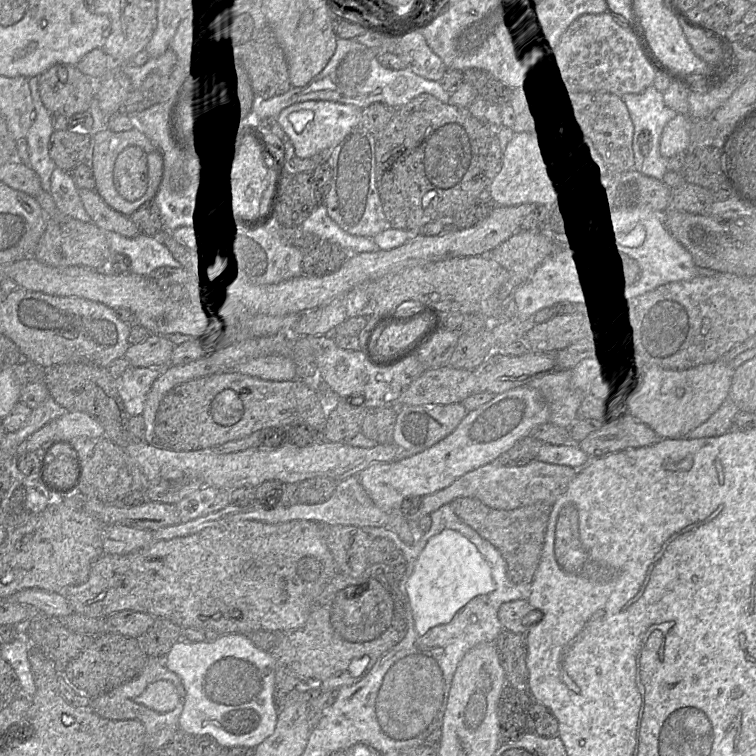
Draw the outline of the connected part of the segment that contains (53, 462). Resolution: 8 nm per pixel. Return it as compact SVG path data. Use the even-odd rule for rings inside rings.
M55 445L45 452L43 464L45 465L42 476L45 483L53 490L62 492L70 489L78 478L75 452L63 445ZM64 450L64 454L56 457L57 453Z

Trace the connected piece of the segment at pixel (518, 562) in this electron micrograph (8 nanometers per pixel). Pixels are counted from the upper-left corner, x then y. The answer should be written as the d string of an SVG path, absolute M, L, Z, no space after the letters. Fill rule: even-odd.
M471 497L457 498L451 505L455 514L464 523L488 540L500 552L505 561L508 579L518 586L530 586L540 562L553 505L538 502L512 510L499 510Z

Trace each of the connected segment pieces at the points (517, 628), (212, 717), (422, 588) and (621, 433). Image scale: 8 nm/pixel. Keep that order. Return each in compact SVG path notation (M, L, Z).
M520 599L503 603L499 607L498 618L502 629L525 637L529 628L542 620L543 614L531 606L527 599Z
M220 635L213 642L180 639L164 659L166 667L182 681L186 691L179 728L194 736L211 736L222 748L256 748L276 728L279 711L275 707L275 660L258 649L249 635Z
M452 529L443 530L428 540L407 582L416 631L419 635L424 635L436 625L447 624L471 599L480 594L492 594L495 588L491 568L477 547L461 533Z
M633 415L608 419L579 443L579 447L592 458L628 448L639 448L657 443L661 438Z

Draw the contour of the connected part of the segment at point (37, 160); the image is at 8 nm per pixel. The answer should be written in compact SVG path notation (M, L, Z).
M39 77L29 78L36 119L26 138L29 146L28 164L38 173L43 191L50 191L56 164L50 156L50 139L55 132L53 114L43 104L39 94Z

